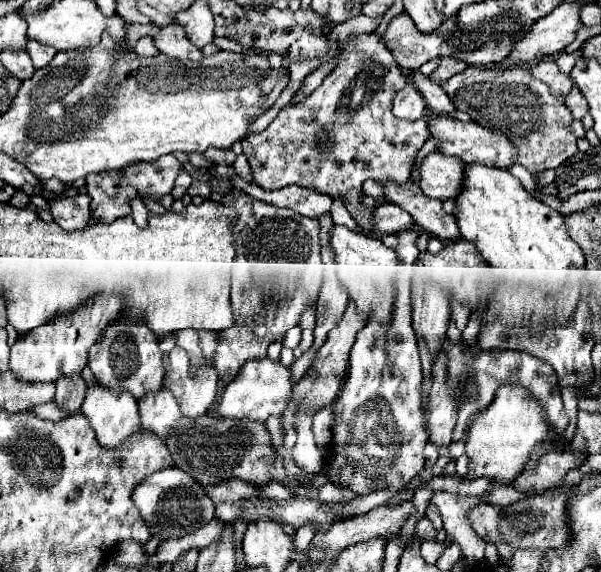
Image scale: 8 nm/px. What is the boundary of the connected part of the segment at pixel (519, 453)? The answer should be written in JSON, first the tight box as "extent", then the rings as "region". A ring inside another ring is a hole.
{"extent":[466,386,560,480],"region":[[[522,386],[498,388],[492,404],[480,410],[474,422],[466,428],[466,436],[466,456],[470,460],[468,478],[488,476],[502,480],[516,478],[528,462],[530,452],[536,450],[542,442],[550,440],[550,436],[554,440],[560,438],[550,430],[550,424],[544,420],[542,408],[534,396],[530,396],[530,392],[526,392]]]}

